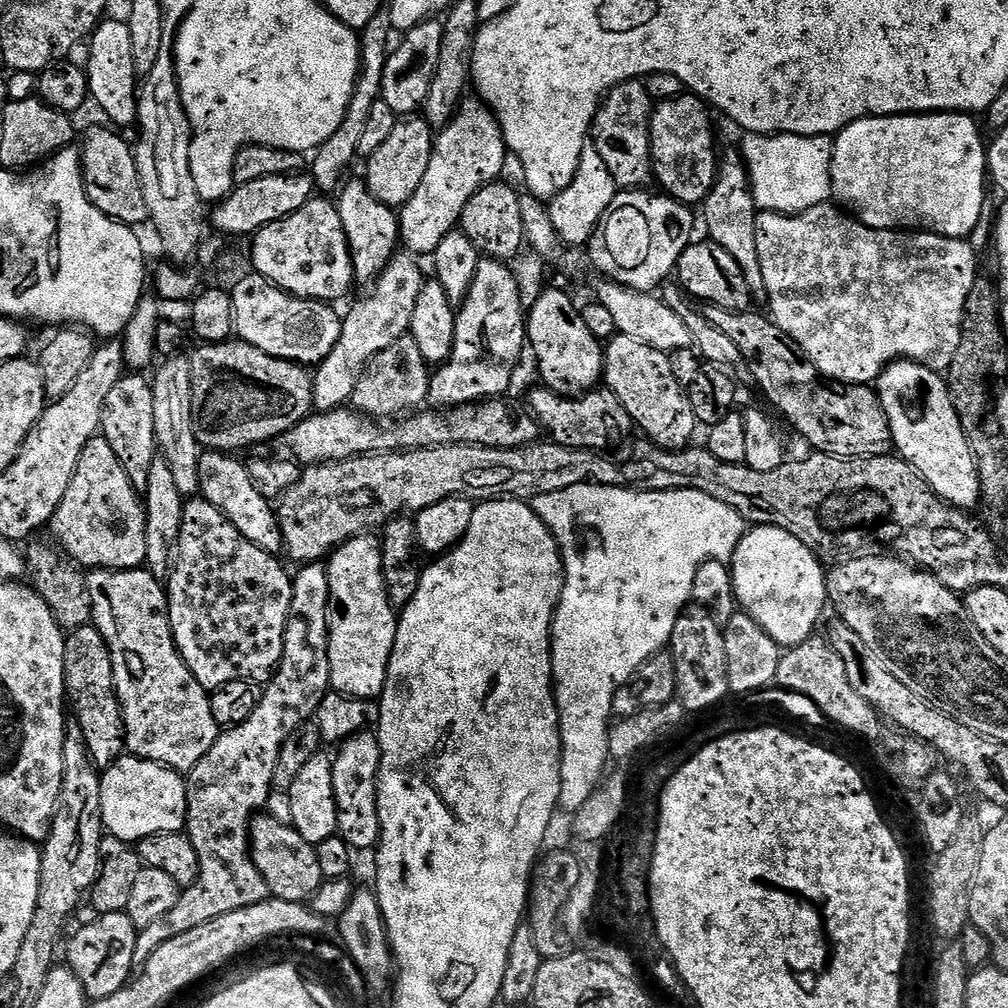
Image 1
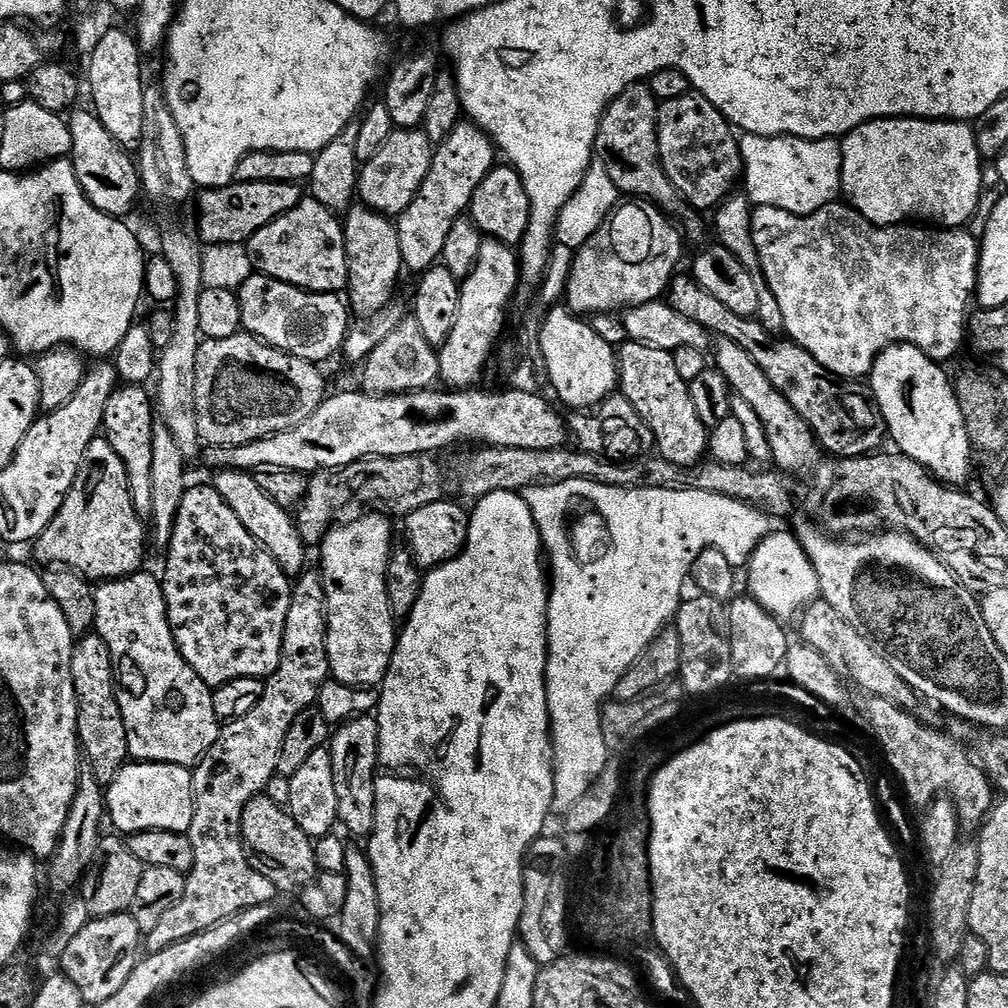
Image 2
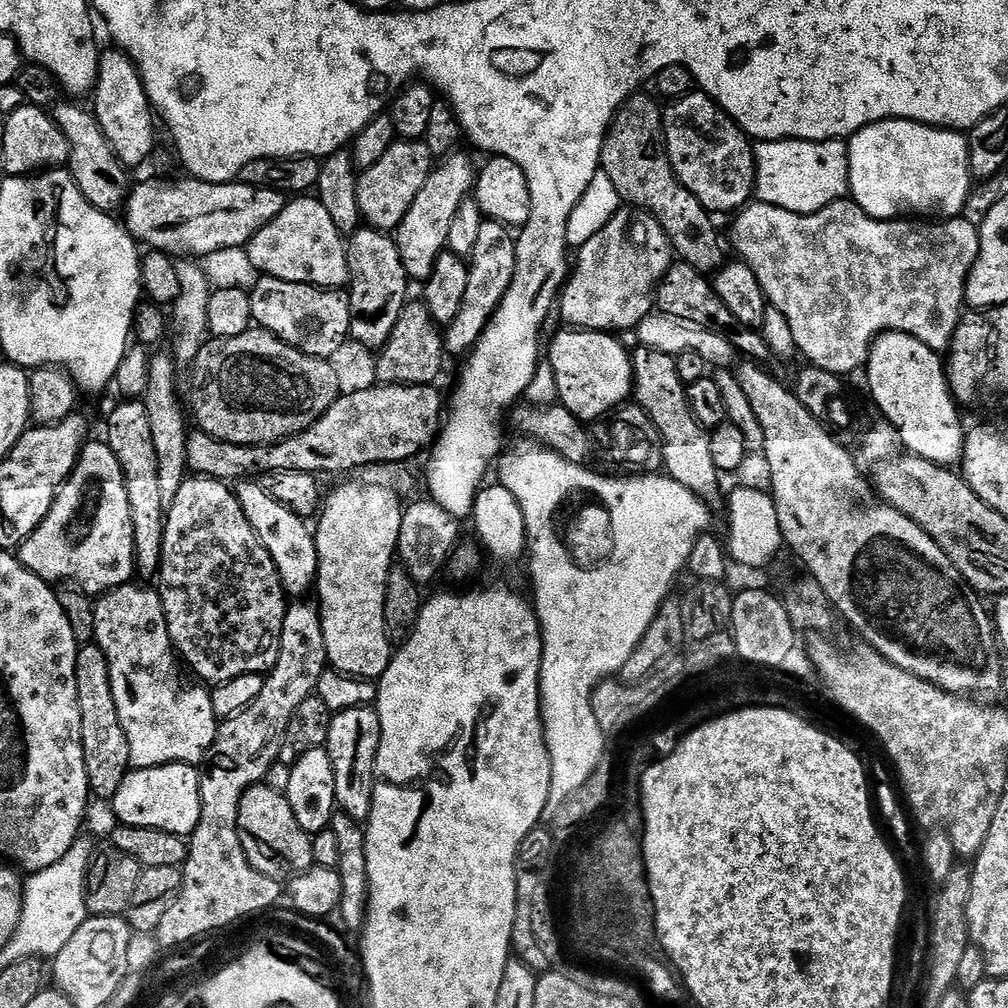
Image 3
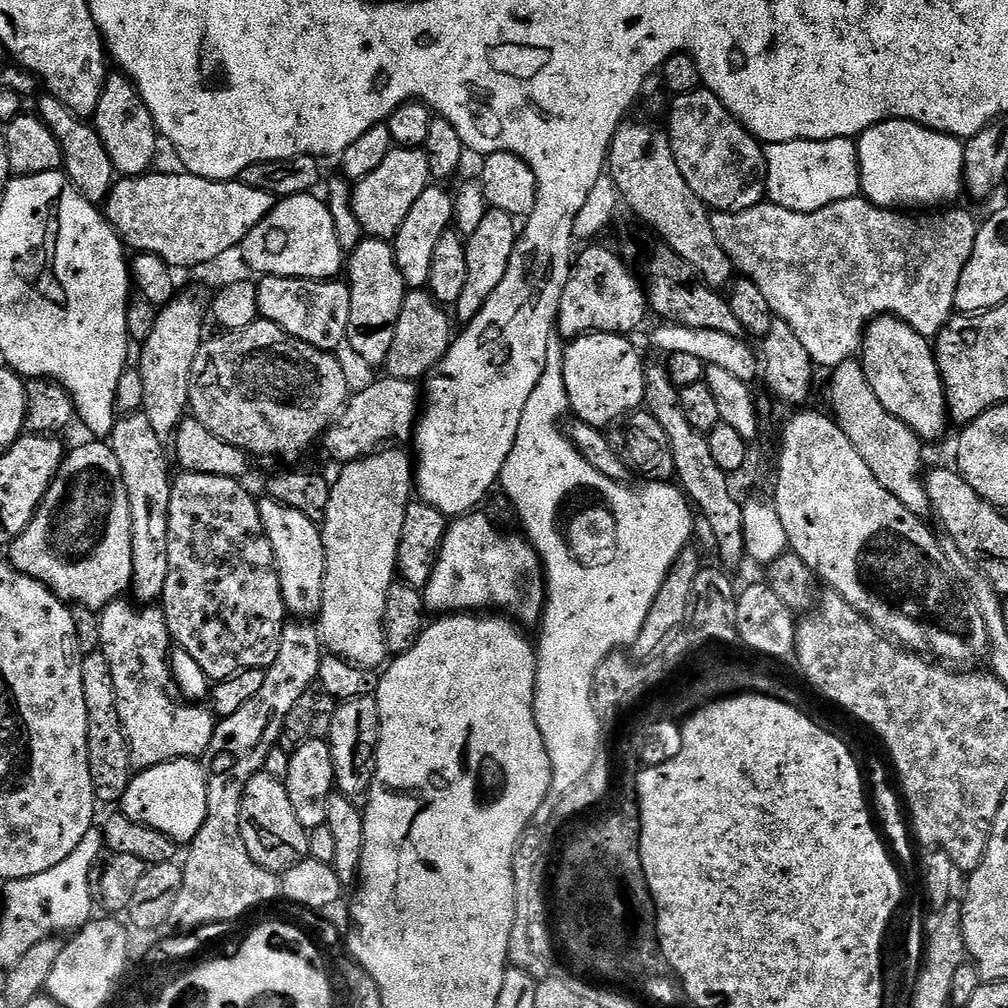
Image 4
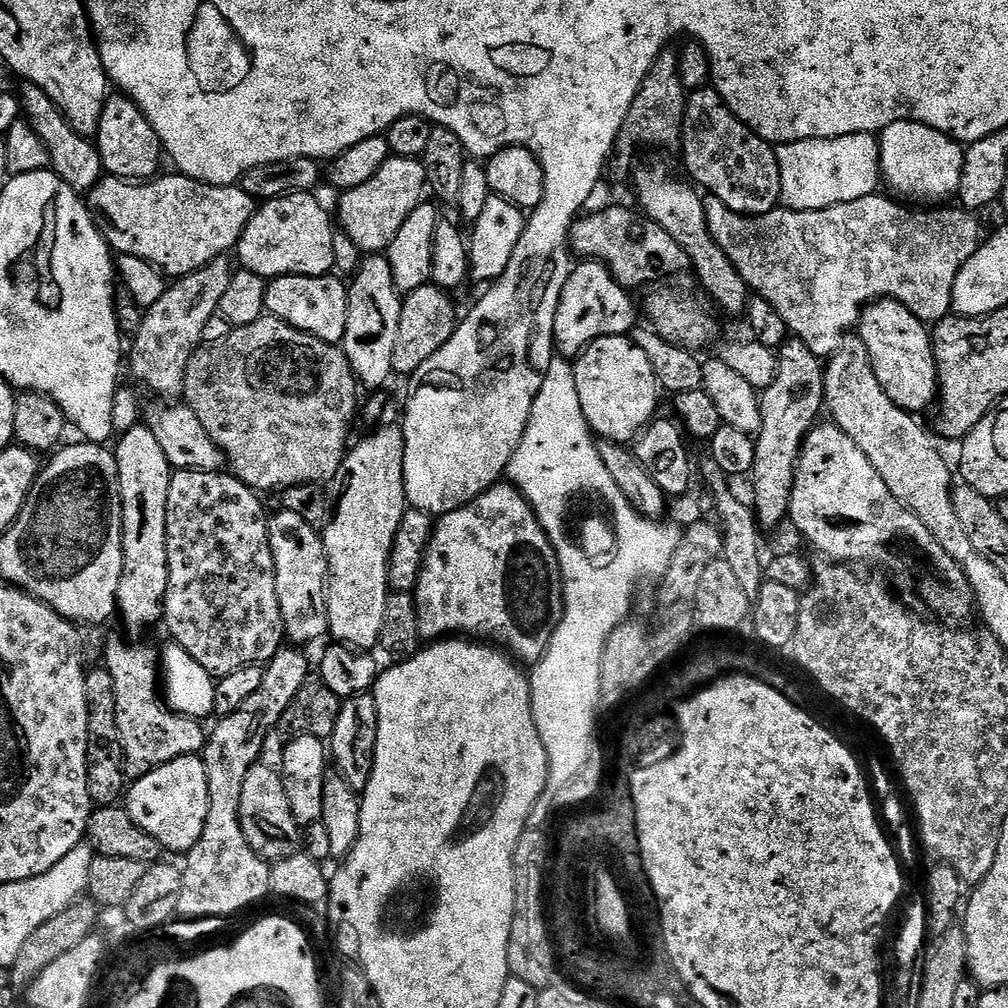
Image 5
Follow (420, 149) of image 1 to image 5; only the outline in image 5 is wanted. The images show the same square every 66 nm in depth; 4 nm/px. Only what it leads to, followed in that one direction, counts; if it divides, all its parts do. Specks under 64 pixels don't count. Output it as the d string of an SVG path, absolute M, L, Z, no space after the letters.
M392 156L384 163L382 170L370 178L370 182L339 193L339 227L354 241L354 246L360 248L361 253L387 253L390 242L394 242L394 234L398 234L402 222L406 222L406 218L410 218L410 214L425 199L428 187L428 175L420 160Z

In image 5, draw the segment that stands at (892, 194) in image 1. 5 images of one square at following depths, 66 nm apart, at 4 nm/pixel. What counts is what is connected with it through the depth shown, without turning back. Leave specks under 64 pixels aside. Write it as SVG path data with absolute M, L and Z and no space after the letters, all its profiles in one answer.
M912 120L894 122L879 133L880 174L883 183L889 184L904 196L921 196L924 200L940 202L943 196L955 197L960 190L964 148L946 134Z

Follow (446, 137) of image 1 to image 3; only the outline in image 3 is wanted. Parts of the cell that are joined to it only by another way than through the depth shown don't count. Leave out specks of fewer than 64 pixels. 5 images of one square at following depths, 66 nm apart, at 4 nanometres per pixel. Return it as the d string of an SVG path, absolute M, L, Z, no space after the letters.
M456 150L443 157L442 162L433 167L432 173L426 178L426 186L418 190L414 206L406 210L406 218L402 218L394 233L398 254L402 258L402 266L409 281L423 282L430 278L434 262L438 262L440 255L447 249L454 213L458 211L461 202L469 199L477 175L477 169L475 167L472 169L471 158L463 156L460 150Z

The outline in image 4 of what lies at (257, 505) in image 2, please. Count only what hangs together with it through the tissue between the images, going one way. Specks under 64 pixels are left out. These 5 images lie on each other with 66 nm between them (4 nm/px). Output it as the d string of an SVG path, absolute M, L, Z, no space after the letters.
M267 498L259 501L263 536L270 542L276 559L276 573L285 609L296 618L312 618L322 606L322 582L326 574L324 534L317 521L306 518L299 510L290 510Z

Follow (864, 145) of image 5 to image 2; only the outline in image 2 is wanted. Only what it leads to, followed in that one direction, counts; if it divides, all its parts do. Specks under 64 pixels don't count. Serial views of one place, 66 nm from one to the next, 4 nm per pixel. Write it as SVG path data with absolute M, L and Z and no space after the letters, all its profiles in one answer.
M744 134L739 137L739 142L744 159L742 188L753 205L774 206L795 216L809 216L841 195L842 150L839 139L807 140L797 136Z

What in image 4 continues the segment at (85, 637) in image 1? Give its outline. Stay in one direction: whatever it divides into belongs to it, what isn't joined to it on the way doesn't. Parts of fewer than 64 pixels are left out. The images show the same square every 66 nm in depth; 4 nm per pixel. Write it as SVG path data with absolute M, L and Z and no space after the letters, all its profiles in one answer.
M90 652L85 655L82 662L82 691L86 697L86 738L94 794L101 805L119 805L126 794L128 783L132 780L134 769L128 739L118 718L114 674L110 674L110 662L106 662L103 652Z

